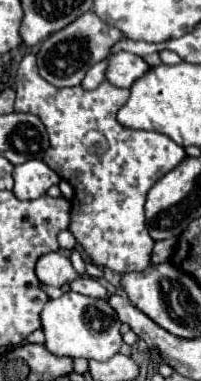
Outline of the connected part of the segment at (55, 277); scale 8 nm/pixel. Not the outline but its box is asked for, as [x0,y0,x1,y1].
[35,251,77,287]

